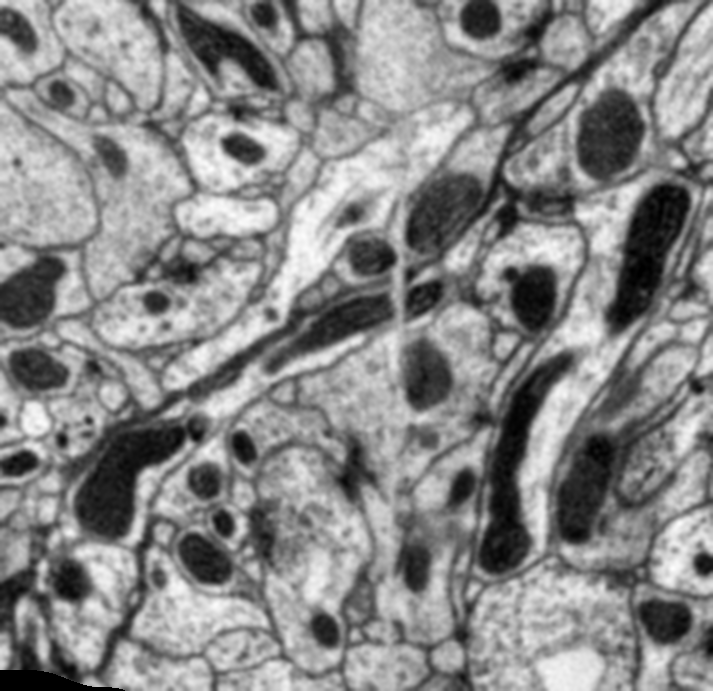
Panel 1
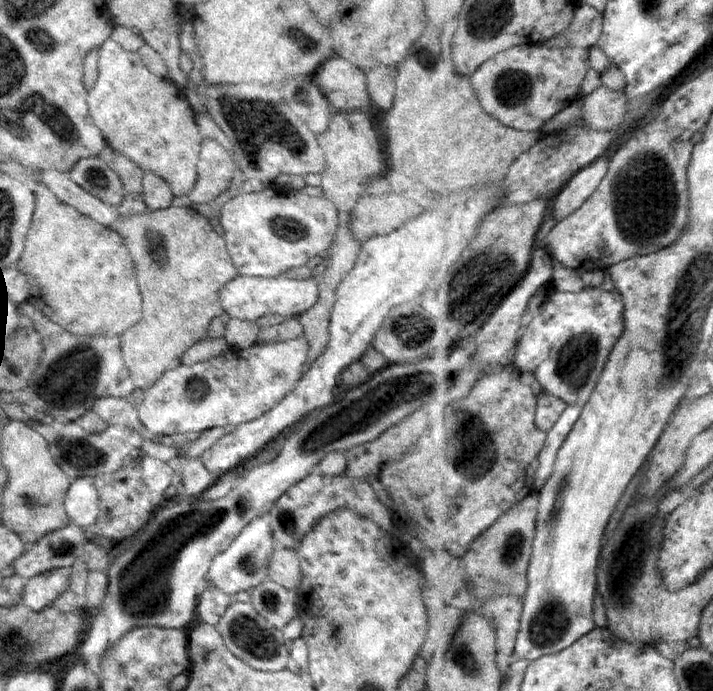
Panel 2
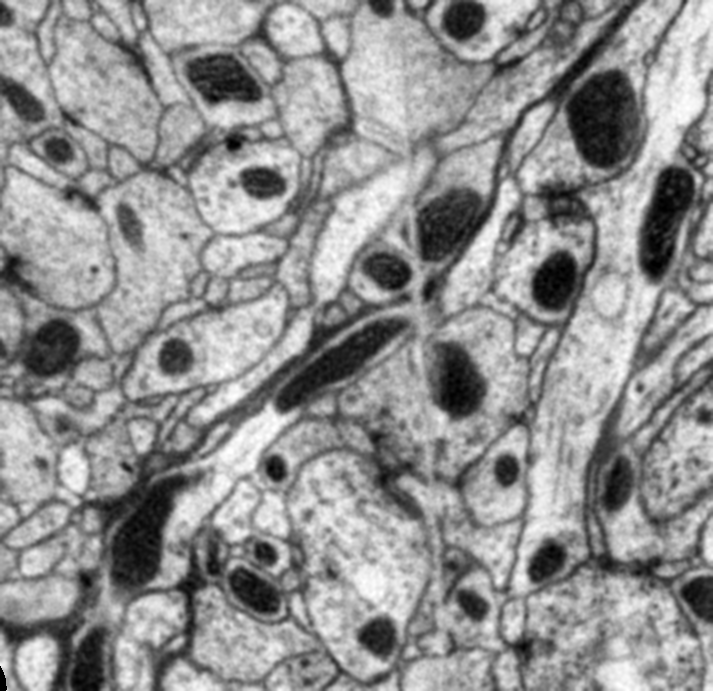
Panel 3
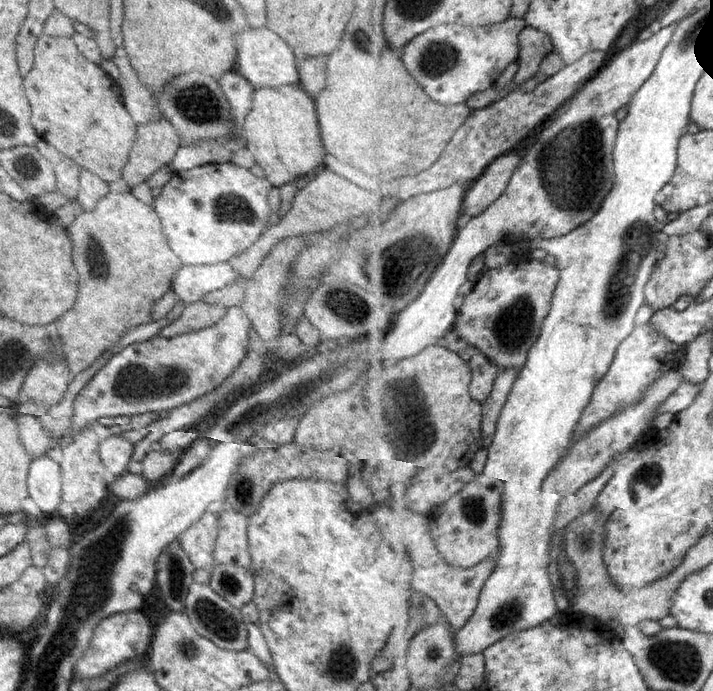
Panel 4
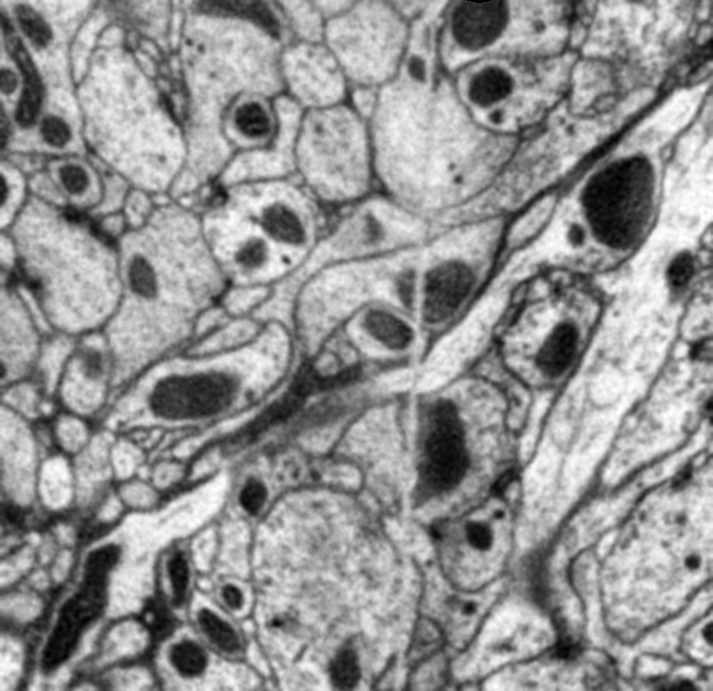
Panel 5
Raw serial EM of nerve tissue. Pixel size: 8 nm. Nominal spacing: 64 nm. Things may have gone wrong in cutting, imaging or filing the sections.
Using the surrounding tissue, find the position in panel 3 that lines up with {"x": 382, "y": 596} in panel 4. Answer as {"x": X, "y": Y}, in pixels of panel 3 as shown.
{"x": 419, "y": 555}

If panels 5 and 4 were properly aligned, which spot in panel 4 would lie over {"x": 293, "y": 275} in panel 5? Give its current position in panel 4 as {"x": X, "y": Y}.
{"x": 249, "y": 256}

